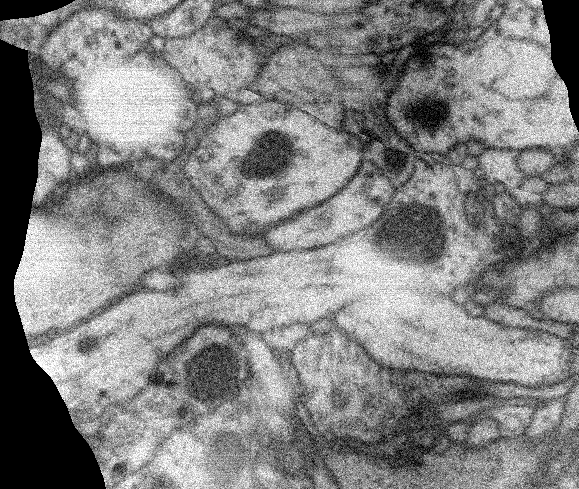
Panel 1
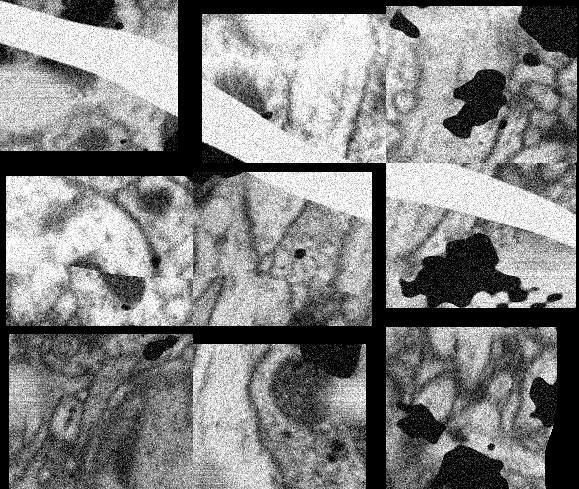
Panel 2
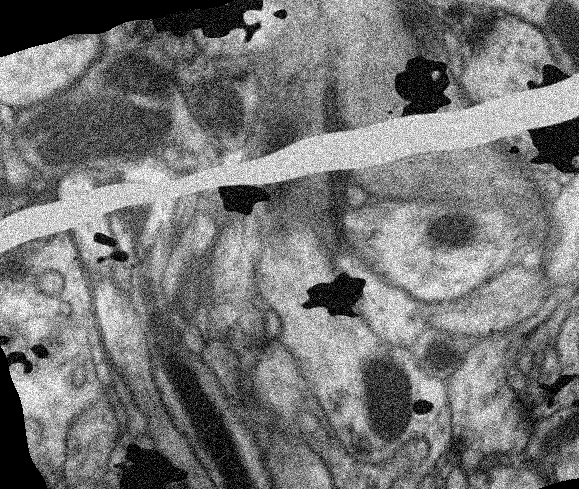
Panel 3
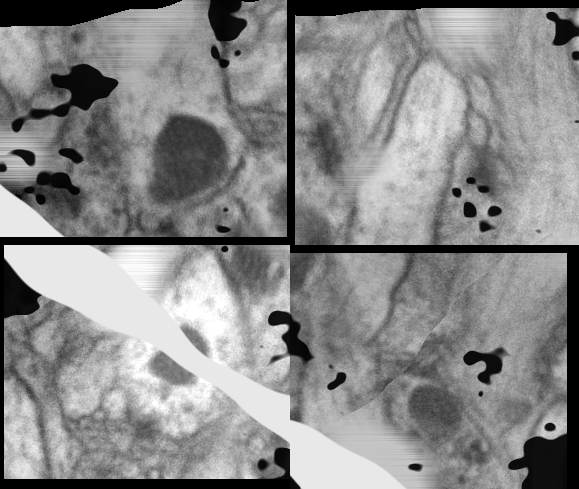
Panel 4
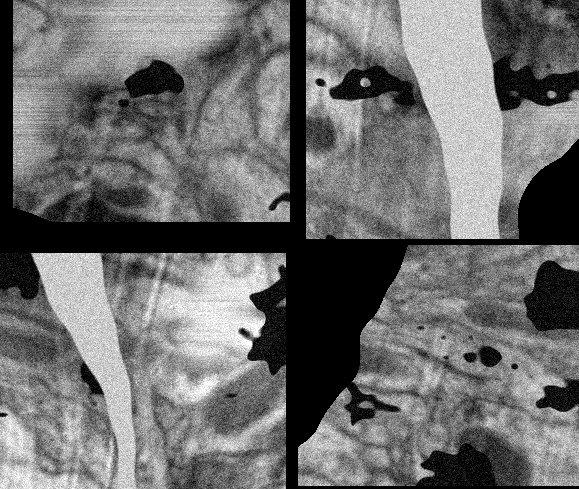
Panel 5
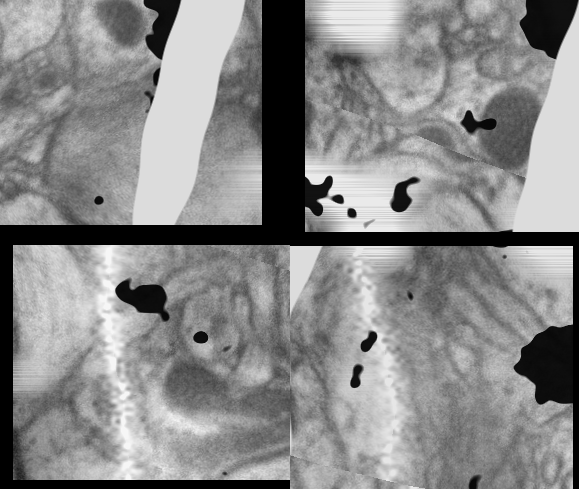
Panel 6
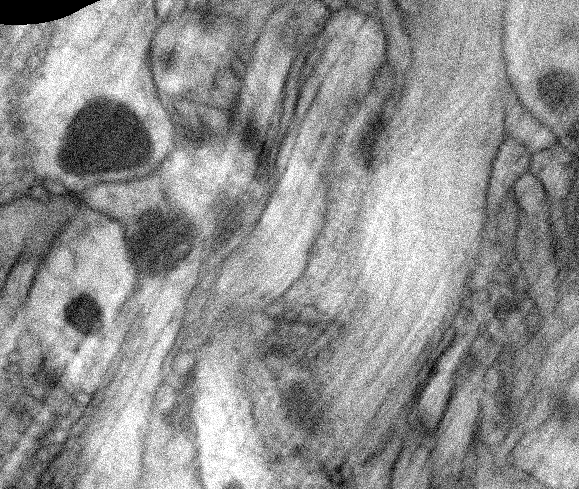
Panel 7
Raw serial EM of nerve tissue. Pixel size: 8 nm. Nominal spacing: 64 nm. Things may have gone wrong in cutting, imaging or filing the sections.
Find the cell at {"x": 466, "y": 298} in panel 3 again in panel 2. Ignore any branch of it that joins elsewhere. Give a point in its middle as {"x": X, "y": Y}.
{"x": 22, "y": 203}

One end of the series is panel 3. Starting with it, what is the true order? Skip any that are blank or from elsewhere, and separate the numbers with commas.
3, 5, 6, 1, 2, 4, 7

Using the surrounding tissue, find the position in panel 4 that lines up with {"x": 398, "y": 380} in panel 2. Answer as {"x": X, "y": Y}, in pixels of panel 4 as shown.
{"x": 525, "y": 403}

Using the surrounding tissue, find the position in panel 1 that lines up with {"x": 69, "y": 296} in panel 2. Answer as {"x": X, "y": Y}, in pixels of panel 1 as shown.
{"x": 227, "y": 103}

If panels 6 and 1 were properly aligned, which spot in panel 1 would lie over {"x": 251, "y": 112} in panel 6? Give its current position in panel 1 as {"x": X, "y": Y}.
{"x": 194, "y": 249}

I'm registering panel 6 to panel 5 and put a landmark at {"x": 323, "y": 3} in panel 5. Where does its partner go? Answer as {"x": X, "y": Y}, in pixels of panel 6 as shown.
{"x": 26, "y": 269}

